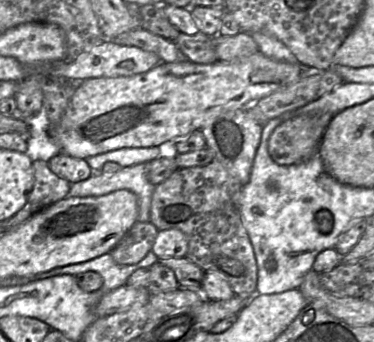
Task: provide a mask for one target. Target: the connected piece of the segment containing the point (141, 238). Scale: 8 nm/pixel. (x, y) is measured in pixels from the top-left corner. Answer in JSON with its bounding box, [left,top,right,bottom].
[110,222,159,265]

